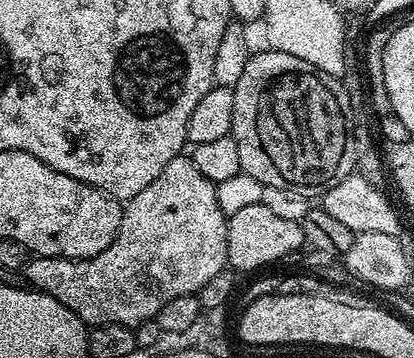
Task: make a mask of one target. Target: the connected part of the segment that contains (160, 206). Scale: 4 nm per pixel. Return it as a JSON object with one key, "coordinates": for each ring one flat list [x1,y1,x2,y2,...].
{"coordinates":[[181,154,174,157,170,162,170,166,166,166,166,170,162,170,162,174,158,174,158,178,154,178,154,182,150,182,150,186,146,186,146,190,134,194,134,198,127,200,123,205,123,210,122,222,118,226,118,234,114,238,114,242,110,246,106,246,106,250,102,250,102,254,98,254,89,260,61,260,47,256,36,256,29,259,22,269,22,276,29,280,27,283,35,291,44,292,48,296,54,297,58,302,62,302,62,306,66,306,73,317,82,321,86,326,121,324,127,328,135,328,137,324,147,320,155,320,162,310,162,306,166,306,166,302,171,302,174,298,182,298,183,296,199,293,200,288,204,287,206,282,210,281,210,278,214,278,216,274,223,271,228,262,228,255,226,254,228,217,225,216,222,206,218,206,216,185,213,184,210,178,206,178,202,174,202,170,198,170,198,166,194,166,194,162,187,155]]}

